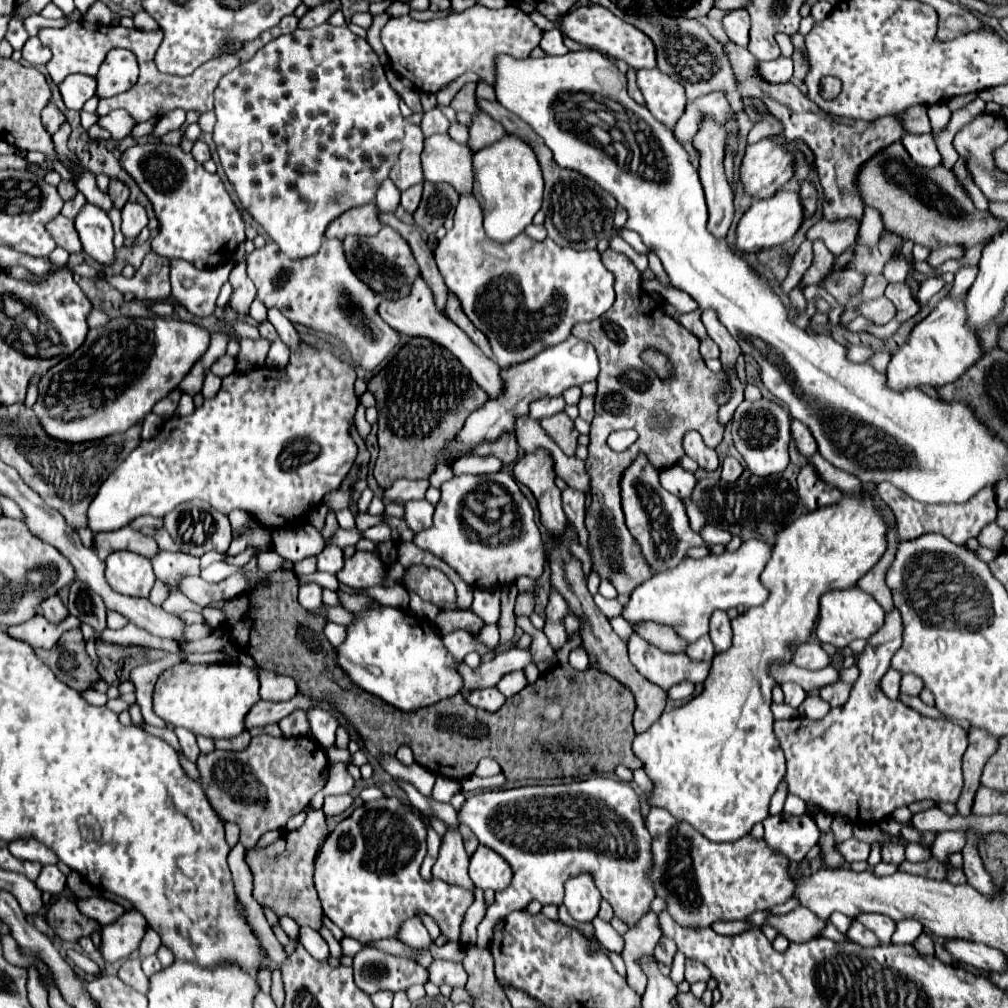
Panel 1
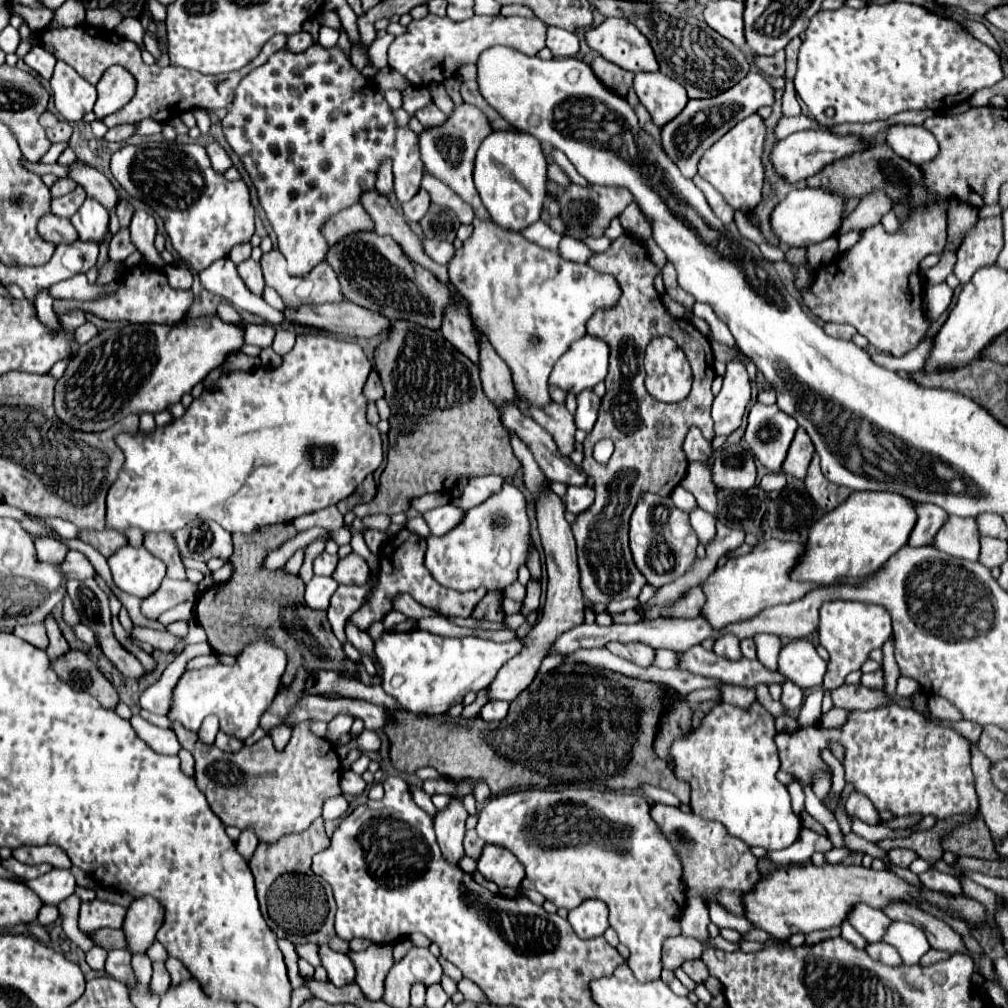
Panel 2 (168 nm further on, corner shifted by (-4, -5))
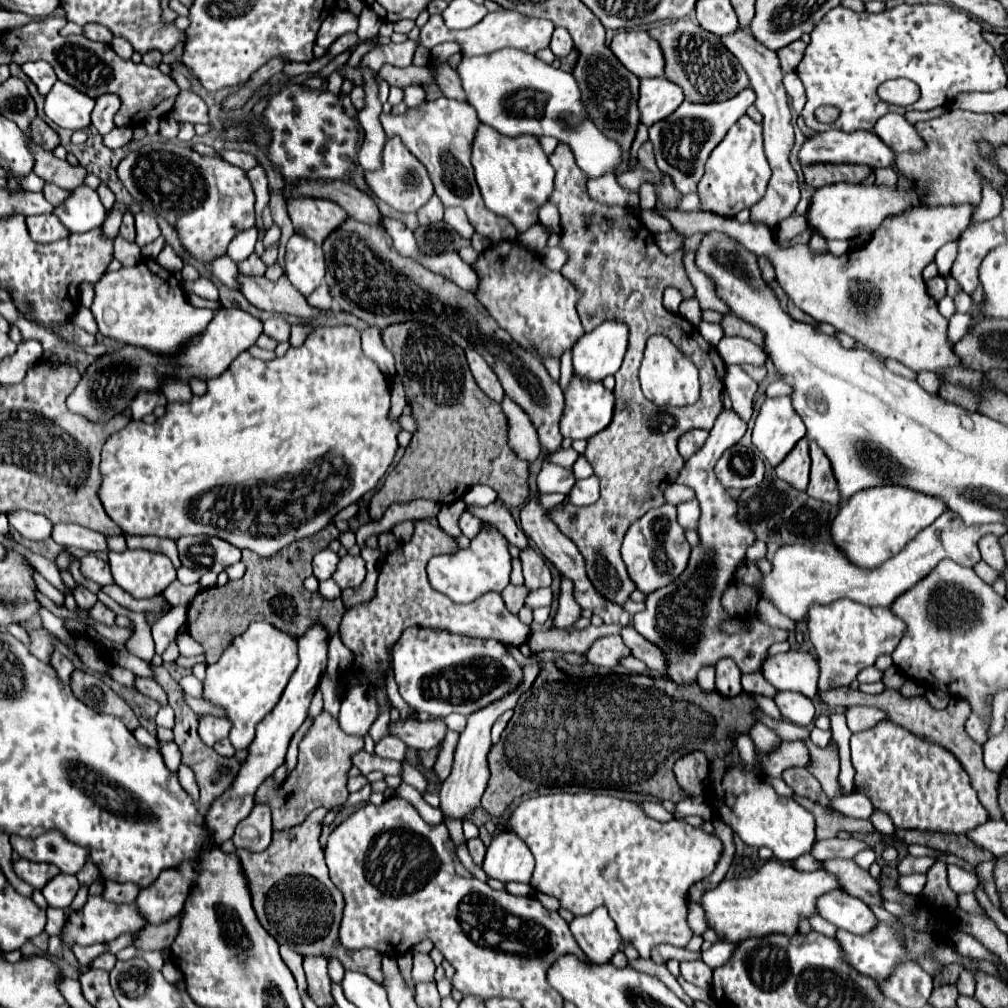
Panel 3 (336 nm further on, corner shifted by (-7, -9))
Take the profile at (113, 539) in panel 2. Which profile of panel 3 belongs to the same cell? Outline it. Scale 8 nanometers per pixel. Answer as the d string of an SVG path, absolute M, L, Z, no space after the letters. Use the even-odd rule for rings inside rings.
M60 523L60 525L54 525L52 527L52 539L70 549L82 549L82 551L106 551L106 537L92 531L92 529L86 529L86 527L80 527L80 525L72 525L72 523Z

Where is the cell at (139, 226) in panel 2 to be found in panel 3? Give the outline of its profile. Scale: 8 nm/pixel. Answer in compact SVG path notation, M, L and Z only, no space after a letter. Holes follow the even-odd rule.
M136 213L134 217L136 217L136 245L144 247L160 235L160 227L156 219L148 213Z

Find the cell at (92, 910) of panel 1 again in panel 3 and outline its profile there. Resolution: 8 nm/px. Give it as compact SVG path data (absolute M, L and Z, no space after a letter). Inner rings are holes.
M90 895L82 909L66 915L66 925L62 927L60 937L62 937L64 947L68 947L68 949L72 949L74 945L88 947L88 945L102 943L102 941L114 941L116 937L120 937L120 933L138 931L144 925L146 925L146 919L140 913L136 903L130 903L130 905L112 903L112 901L106 901L102 895Z

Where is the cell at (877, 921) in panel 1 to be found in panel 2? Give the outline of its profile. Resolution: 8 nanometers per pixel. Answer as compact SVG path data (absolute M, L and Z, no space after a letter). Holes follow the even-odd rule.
M861 903L861 907L853 909L853 915L849 915L847 919L867 941L881 941L883 935L887 933L889 925L893 923L883 911L877 911L873 907L865 907Z

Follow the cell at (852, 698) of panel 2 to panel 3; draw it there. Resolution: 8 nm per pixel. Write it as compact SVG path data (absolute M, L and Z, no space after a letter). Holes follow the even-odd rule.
M838 687L838 689L828 689L820 693L820 699L830 705L830 707L854 707L854 705L870 705L874 703L876 707L880 707L882 711L886 711L888 719L892 719L892 723L908 729L910 733L914 733L920 739L926 739L928 743L936 743L940 747L944 747L946 751L950 751L960 765L964 767L964 771L970 777L970 785L976 789L980 803L986 807L990 819L1002 819L1002 811L998 807L998 773L986 769L984 761L982 761L982 747L978 743L972 743L972 739L968 739L966 731L964 731L964 719L970 715L970 703L964 699L952 699L948 709L944 711L932 711L932 707L928 705L926 697L916 697L916 699L904 699L898 691L890 691L886 689L880 695L866 695L862 691L854 691L850 687Z

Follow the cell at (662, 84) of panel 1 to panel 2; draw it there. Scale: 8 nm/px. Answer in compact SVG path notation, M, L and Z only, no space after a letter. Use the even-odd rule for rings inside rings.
M637 73L633 87L657 127L673 121L689 101L685 87L661 73Z

